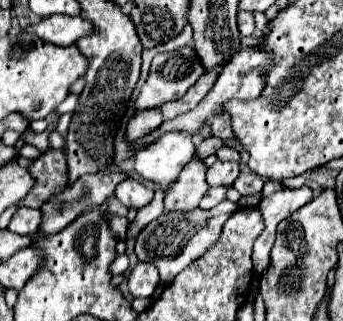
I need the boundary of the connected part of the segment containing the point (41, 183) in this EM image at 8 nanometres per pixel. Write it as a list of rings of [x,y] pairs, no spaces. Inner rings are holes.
[[[48,150],[28,170],[34,176],[36,184],[30,190],[30,194],[20,202],[20,206],[40,208],[54,194],[58,194],[62,190],[62,186],[66,186],[66,158],[64,158],[64,152]]]

